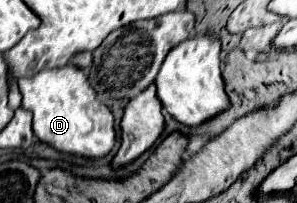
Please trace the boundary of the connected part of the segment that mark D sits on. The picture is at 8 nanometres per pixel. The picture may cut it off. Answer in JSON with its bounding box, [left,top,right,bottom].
[18,66,116,160]

